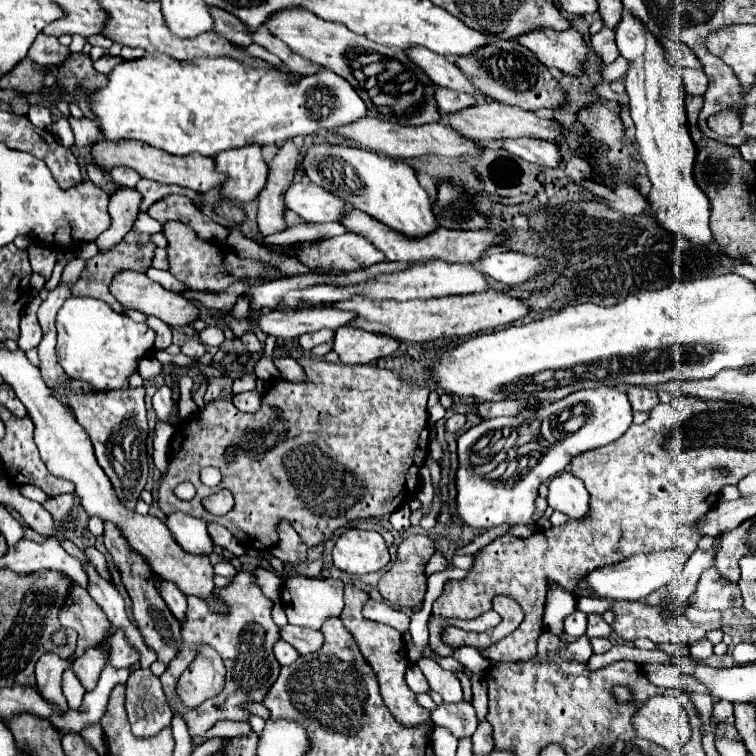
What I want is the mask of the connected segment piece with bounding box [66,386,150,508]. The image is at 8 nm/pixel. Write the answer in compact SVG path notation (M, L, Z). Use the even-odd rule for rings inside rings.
M144 386L130 388L130 390L116 390L116 392L66 392L68 404L72 406L78 422L88 432L98 464L112 480L116 494L128 508L134 508L140 492L144 490L148 476L150 476L150 462L146 452L146 438L148 438L148 420L146 420L146 406L144 406Z

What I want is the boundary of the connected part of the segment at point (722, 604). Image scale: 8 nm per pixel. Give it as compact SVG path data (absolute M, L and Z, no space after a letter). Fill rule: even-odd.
M716 569L713 570L714 574L705 575L698 580L690 606L698 610L726 610L726 608L742 606L740 588L728 584Z

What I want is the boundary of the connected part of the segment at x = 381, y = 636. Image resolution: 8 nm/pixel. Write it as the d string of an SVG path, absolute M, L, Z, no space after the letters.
M348 584L344 588L344 610L340 614L340 620L344 624L344 628L354 636L362 656L366 658L366 662L372 666L372 670L376 672L376 678L378 678L378 684L380 684L380 694L384 698L384 704L388 706L388 710L392 712L392 716L404 724L404 726L418 726L418 724L432 724L432 718L430 718L430 710L418 706L416 702L416 696L414 692L408 688L406 680L404 680L404 672L408 668L408 656L406 656L406 648L404 648L404 642L402 642L402 636L396 628L388 626L388 624L378 624L378 622L372 622L368 618L362 616L362 606L364 602L368 600L368 594L354 586L354 584Z

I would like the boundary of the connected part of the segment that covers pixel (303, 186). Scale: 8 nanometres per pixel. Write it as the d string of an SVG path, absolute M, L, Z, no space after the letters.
M312 182L290 184L284 192L284 202L288 210L306 222L338 222L346 208L344 200Z

